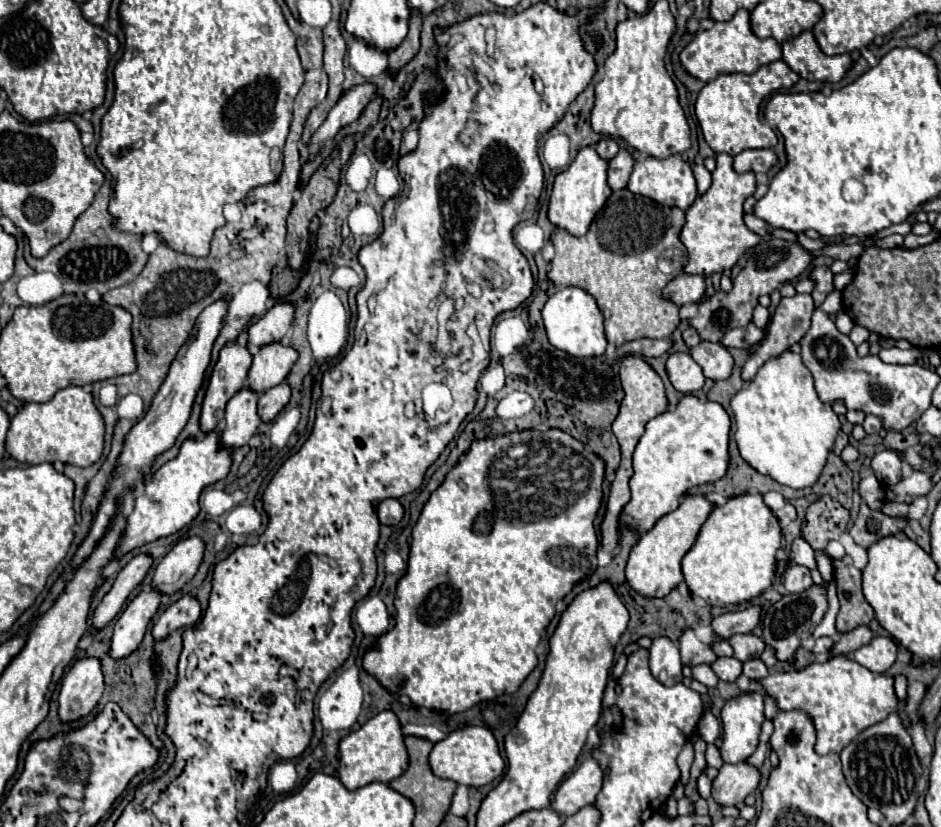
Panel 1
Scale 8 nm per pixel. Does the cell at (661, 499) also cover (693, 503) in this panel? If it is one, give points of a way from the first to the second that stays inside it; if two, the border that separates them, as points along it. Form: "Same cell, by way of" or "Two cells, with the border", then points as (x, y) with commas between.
Two cells, with the border (638, 536), (651, 530), (664, 514), (669, 514), (676, 510), (680, 505), (681, 499), (692, 491)

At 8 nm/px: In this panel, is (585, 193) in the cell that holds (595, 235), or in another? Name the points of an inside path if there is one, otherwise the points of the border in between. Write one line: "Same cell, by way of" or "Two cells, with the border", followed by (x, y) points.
Two cells, with the border (557, 229), (567, 230), (574, 236), (584, 236), (597, 213), (603, 209), (606, 200), (612, 195), (613, 191)

